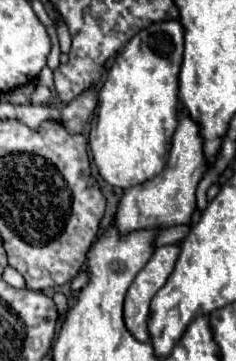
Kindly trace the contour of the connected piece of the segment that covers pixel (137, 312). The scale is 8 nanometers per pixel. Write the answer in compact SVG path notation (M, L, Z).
M167 244L155 250L145 268L135 276L133 284L125 296L125 324L129 332L139 342L149 342L149 316L151 316L151 298L165 284L179 256L177 244Z

